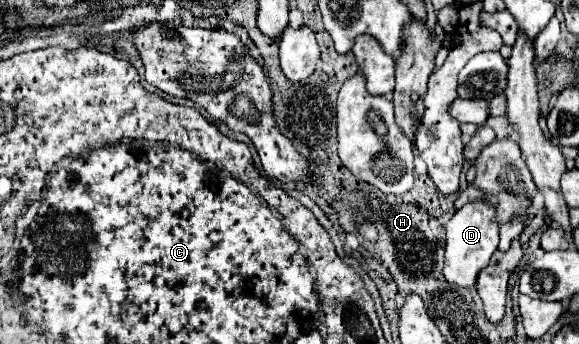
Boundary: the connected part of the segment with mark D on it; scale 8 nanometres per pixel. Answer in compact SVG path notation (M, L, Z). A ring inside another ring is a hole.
M486 202L464 204L446 224L446 258L444 258L446 280L462 288L474 288L478 272L486 268L496 248L498 248L498 224L494 206Z

